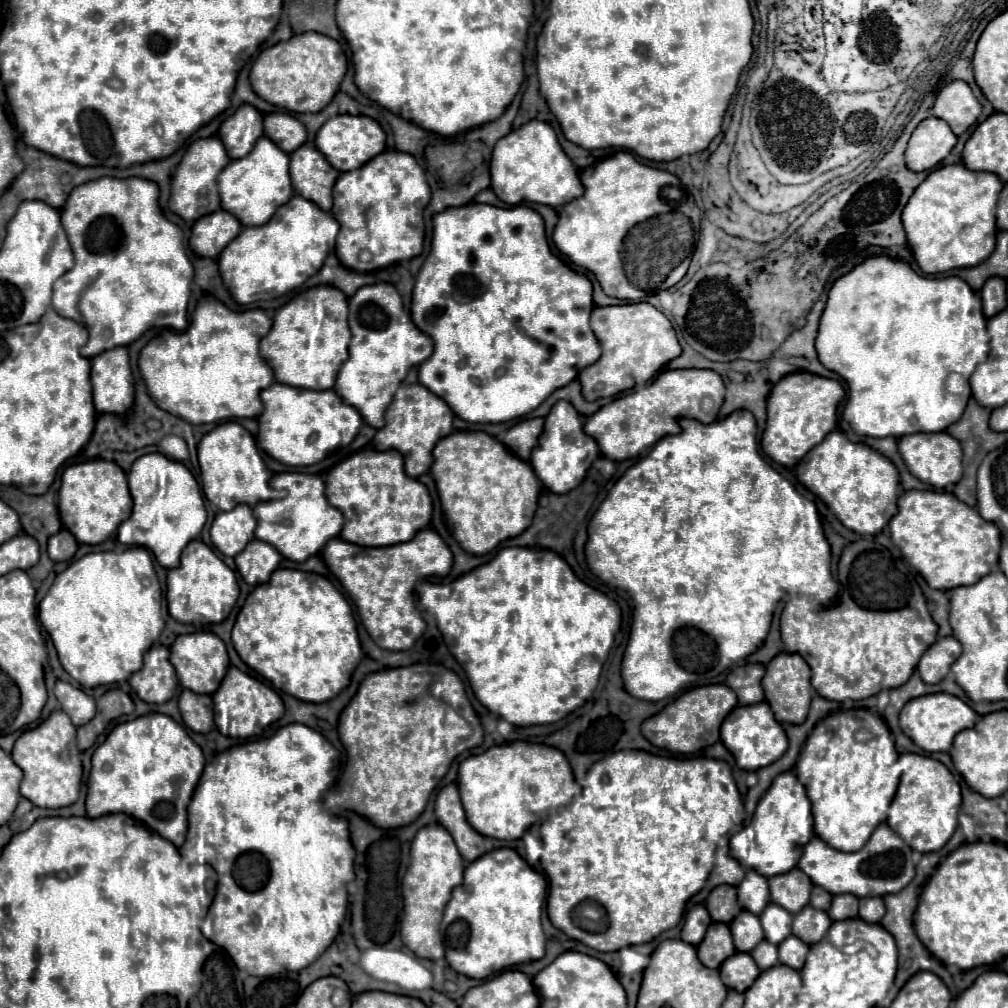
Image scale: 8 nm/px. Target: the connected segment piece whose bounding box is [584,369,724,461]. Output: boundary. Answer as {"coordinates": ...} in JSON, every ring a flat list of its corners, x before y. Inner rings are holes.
{"coordinates":[[678,369,660,373,650,385,638,387,636,391,622,395,594,415,588,417,584,431,592,435,604,457,612,461,624,461,640,455,652,447,664,435,676,433,676,419,688,417,700,423,712,423,718,417,724,401,724,383,716,371,708,369],[708,397,708,409,702,409,702,401]]}

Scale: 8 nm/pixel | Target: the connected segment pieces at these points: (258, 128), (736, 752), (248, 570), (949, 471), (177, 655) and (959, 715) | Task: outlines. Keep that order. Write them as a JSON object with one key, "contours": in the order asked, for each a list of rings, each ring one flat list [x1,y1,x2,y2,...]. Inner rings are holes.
{"contours":[[[242,105,222,123,218,137,224,143,230,159,242,159,244,155,248,155,248,151,252,151,256,139,264,135,262,119,264,115,258,109,254,109,252,105]],[[766,701,748,705,748,707,736,707,728,715,728,719,724,719,720,737,722,737,722,743,726,745,726,749,734,755,736,765,744,771,758,771,758,769,770,765,776,759,780,759,788,749,788,737,786,737,782,725,774,719]],[[258,539,248,543,248,547,240,555,236,555,236,567,242,579,252,587,266,583,272,571,278,569,280,561,282,555,272,545]],[[912,433,898,439,898,451,908,467,908,471,924,481,926,485,932,485,934,489,944,489,948,485,954,485,962,477,962,447,960,443,948,435,948,433]],[[206,631,176,637,176,641,170,647,170,663,174,665,182,687,196,691,196,693,204,693,204,695,212,695,220,687,220,683,228,671,228,665,230,665,222,639,216,637,214,633,206,633]],[[934,693,934,695,916,697,904,705,904,709,900,711,900,729,920,749,934,753,934,751,948,751,952,747,956,733,970,729,976,723,976,719,978,715,962,699,948,693]]]}

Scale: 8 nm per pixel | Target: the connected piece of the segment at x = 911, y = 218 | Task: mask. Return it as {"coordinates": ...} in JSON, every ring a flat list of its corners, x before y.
{"coordinates":[[962,163,932,171,908,199,902,223,922,273,934,275,986,261,996,243,996,203,1002,181,994,173,970,171]]}

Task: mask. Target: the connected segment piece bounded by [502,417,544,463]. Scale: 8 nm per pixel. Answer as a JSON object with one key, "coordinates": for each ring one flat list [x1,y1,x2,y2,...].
{"coordinates":[[542,417,524,419,524,421,516,423,512,429,508,429,508,433,504,435,502,443,510,451,520,455,520,459,524,459,528,463,530,461,530,451,536,445,538,435,542,433,542,427,544,427,544,419]]}

